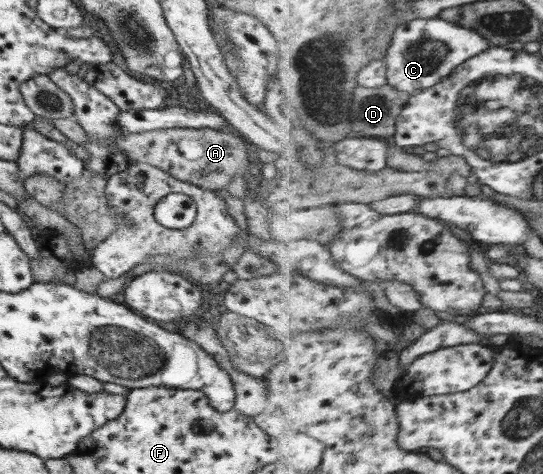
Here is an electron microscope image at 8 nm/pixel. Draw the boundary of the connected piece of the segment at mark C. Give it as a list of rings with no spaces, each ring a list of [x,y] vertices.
[[[418,18],[413,22],[399,24],[393,44],[386,58],[389,67],[389,86],[413,96],[437,86],[451,76],[456,68],[489,50],[493,42],[485,36],[463,26],[455,26],[441,18]]]

